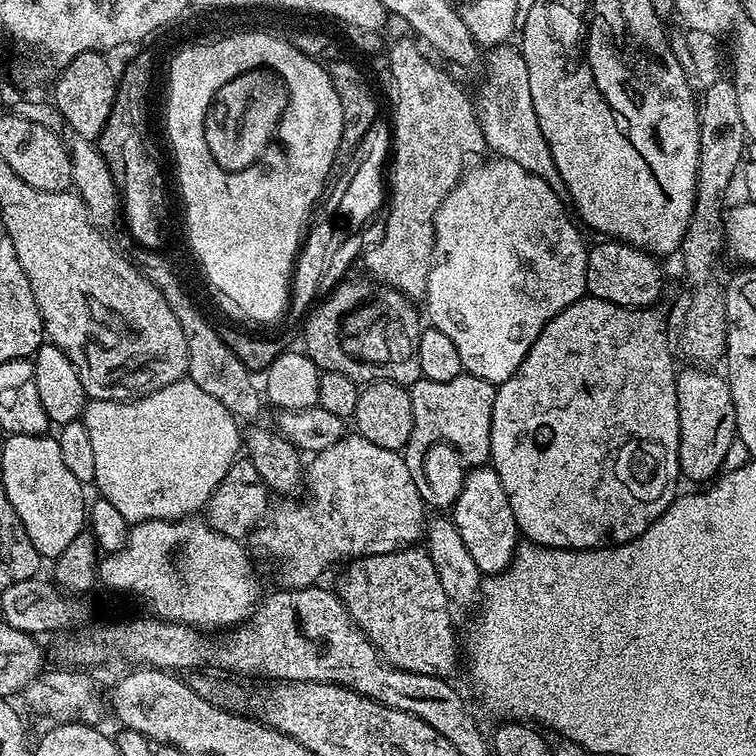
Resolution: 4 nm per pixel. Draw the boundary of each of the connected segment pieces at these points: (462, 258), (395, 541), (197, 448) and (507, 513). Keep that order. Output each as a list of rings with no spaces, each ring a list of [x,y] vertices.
[[[501,158],[490,159],[492,160],[486,161],[485,164],[477,163],[472,166],[477,166],[477,168],[469,167],[454,186],[454,190],[450,190],[450,194],[446,194],[442,206],[438,206],[436,241],[432,251],[432,265],[428,275],[428,290],[426,293],[426,301],[428,300],[426,320],[431,327],[442,330],[442,334],[448,335],[454,341],[454,346],[462,358],[462,366],[467,375],[482,378],[486,382],[499,386],[502,382],[506,382],[506,378],[510,378],[510,374],[514,374],[514,370],[518,370],[518,366],[522,366],[522,358],[526,358],[530,346],[534,346],[538,334],[542,334],[542,330],[547,324],[555,316],[562,314],[562,310],[566,310],[566,306],[584,299],[588,291],[586,286],[588,248],[586,243],[584,244],[583,238],[580,237],[579,230],[576,229],[577,221],[570,215],[561,193],[553,190],[537,174],[532,174],[530,171],[524,170],[522,166],[518,166],[517,162]]]
[[[346,434],[334,445],[327,447],[322,452],[315,453],[306,468],[306,488],[308,484],[308,497],[305,500],[288,498],[280,505],[273,507],[270,512],[270,519],[263,526],[256,529],[250,537],[250,544],[253,549],[257,548],[264,556],[273,556],[280,563],[280,580],[285,589],[310,588],[317,583],[316,580],[324,572],[327,564],[332,564],[336,560],[336,555],[348,556],[347,558],[359,558],[361,556],[373,556],[374,554],[386,554],[396,552],[399,548],[406,548],[417,543],[416,540],[425,535],[426,532],[426,505],[422,497],[418,494],[418,486],[414,486],[414,478],[410,478],[410,470],[407,469],[403,455],[400,452],[385,450],[380,446],[375,446],[372,442],[359,436],[359,434]]]
[[[187,378],[174,382],[170,386],[162,386],[162,390],[149,396],[141,396],[138,400],[88,400],[84,405],[82,419],[94,449],[94,488],[100,491],[97,493],[102,499],[111,502],[117,508],[118,514],[122,514],[122,518],[126,518],[129,525],[141,524],[143,520],[183,520],[199,513],[196,511],[199,508],[201,511],[207,505],[214,490],[220,485],[222,478],[226,478],[230,466],[236,463],[242,452],[242,428],[236,417],[230,414],[230,410],[226,410],[226,406],[222,406],[222,402],[210,398],[210,394],[202,390],[202,386]]]
[[[491,466],[474,468],[464,478],[464,485],[458,494],[456,503],[450,509],[450,519],[456,525],[470,558],[482,574],[504,572],[512,565],[512,555],[518,547],[518,529],[514,522],[514,510],[502,490],[502,482]]]

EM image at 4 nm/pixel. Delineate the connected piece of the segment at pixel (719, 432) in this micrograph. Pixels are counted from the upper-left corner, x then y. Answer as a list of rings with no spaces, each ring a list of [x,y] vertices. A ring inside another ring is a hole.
[[[688,366],[677,375],[676,377],[676,393],[678,394],[678,422],[680,423],[680,475],[685,481],[687,480],[704,480],[700,482],[711,482],[716,479],[717,476],[721,475],[724,467],[723,459],[726,456],[726,450],[729,449],[730,444],[736,439],[736,422],[737,415],[734,410],[734,398],[730,394],[730,386],[728,385],[727,379],[723,375],[715,376],[715,371],[705,370],[703,368],[697,368],[695,366]]]

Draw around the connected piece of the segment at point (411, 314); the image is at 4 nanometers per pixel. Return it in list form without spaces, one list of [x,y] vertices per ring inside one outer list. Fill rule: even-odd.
[[[371,278],[363,279],[338,285],[307,313],[303,321],[303,351],[321,372],[346,374],[346,378],[357,382],[389,380],[411,386],[421,379],[418,366],[421,313],[419,316],[412,305],[415,303],[398,290]]]

